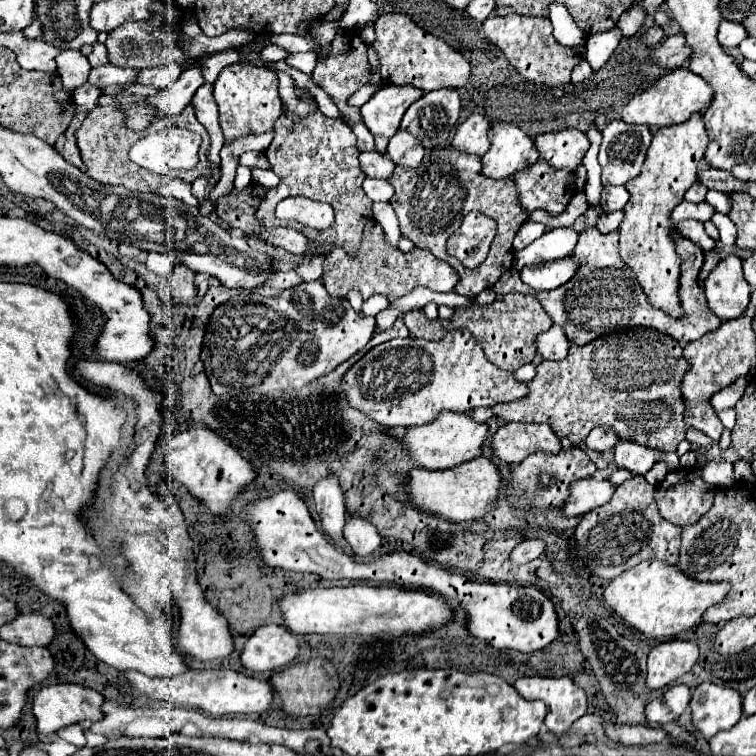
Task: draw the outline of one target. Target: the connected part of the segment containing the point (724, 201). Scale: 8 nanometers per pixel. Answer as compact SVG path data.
M709 191L709 193L707 193L707 203L713 205L719 213L731 211L731 197L729 197L727 193L721 193L721 191Z

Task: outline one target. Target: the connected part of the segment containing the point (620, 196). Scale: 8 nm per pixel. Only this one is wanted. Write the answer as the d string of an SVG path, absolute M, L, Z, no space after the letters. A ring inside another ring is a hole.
M623 185L621 187L603 187L599 205L603 207L603 211L619 211L623 209L627 201L629 201L629 193Z

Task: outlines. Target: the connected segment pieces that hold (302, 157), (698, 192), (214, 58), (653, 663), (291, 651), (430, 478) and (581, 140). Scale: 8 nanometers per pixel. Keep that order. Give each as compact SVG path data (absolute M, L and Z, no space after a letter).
M283 111L275 123L275 139L265 155L269 157L271 169L281 177L281 183L267 191L267 197L259 205L257 219L265 227L289 225L275 217L275 207L279 201L295 195L329 203L335 211L333 225L321 233L313 231L309 239L315 243L335 243L337 247L345 247L349 253L355 253L361 243L363 227L371 219L373 201L363 193L361 187L365 173L359 167L359 149L355 145L351 127L339 119L329 119L319 111L307 117L297 117L289 111Z
M695 183L695 185L693 185L689 191L687 191L685 201L701 203L701 201L705 201L705 193L707 193L707 187L705 187L705 185L701 185L701 183Z
M227 49L227 51L219 51L219 53L211 53L205 63L203 63L203 79L207 83L213 83L217 79L217 75L221 73L223 67L237 63L239 61L239 51L235 49Z
M665 641L651 649L647 659L647 687L663 689L691 671L699 659L699 649L693 641Z
M281 625L259 627L239 653L243 667L251 671L279 671L293 663L299 641Z
M479 457L447 471L413 469L407 483L407 491L409 491L409 499L427 513L451 521L475 521L475 519L483 519L489 513L489 509L497 507L501 479L503 477L497 465L487 457Z
M565 129L537 135L535 145L541 153L541 159L545 159L551 167L575 171L581 165L591 141L587 133L579 129Z

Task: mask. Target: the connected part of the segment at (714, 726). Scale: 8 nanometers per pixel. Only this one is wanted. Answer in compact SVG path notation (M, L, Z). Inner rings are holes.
M701 683L693 691L691 713L693 725L705 739L711 739L715 733L721 729L731 729L741 719L743 697L735 689L715 683Z

